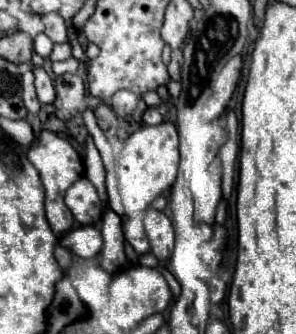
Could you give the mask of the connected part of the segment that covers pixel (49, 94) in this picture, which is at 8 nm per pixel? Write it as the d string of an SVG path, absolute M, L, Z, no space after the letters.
M32 67L32 73L34 73L34 85L36 85L38 101L40 103L54 103L56 91L54 91L54 83L48 77L48 73L42 67Z

